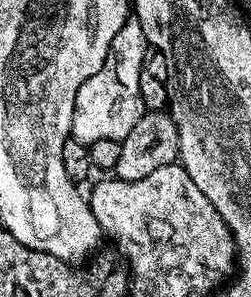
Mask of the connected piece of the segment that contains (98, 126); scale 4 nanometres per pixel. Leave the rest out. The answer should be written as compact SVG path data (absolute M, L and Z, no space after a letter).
M129 20L114 36L111 48L108 49L106 60L94 76L78 88L78 96L74 100L74 120L72 121L71 137L89 144L98 140L122 141L126 132L138 124L141 114L145 113L144 101L138 92L140 66L144 63L148 41L139 22Z

